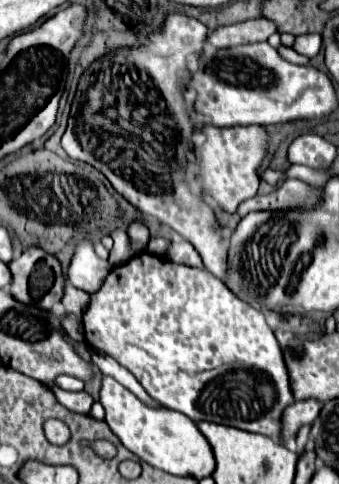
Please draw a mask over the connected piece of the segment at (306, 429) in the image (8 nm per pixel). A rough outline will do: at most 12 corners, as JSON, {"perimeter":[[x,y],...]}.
{"perimeter":[[311,425],[302,426],[285,447],[300,456],[308,443]]}

